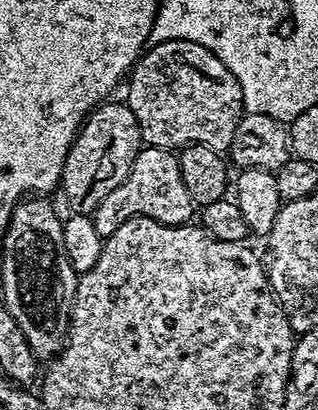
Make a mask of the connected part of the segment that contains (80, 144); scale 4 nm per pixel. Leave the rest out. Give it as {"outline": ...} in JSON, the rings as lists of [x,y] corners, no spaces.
{"outline":[[[105,102],[93,108],[80,125],[76,139],[68,147],[59,187],[64,188],[64,200],[69,208],[67,211],[77,216],[91,216],[102,198],[114,190],[114,186],[122,186],[142,147],[140,127],[138,118],[134,118],[134,110],[130,110],[124,102],[112,103]]]}

